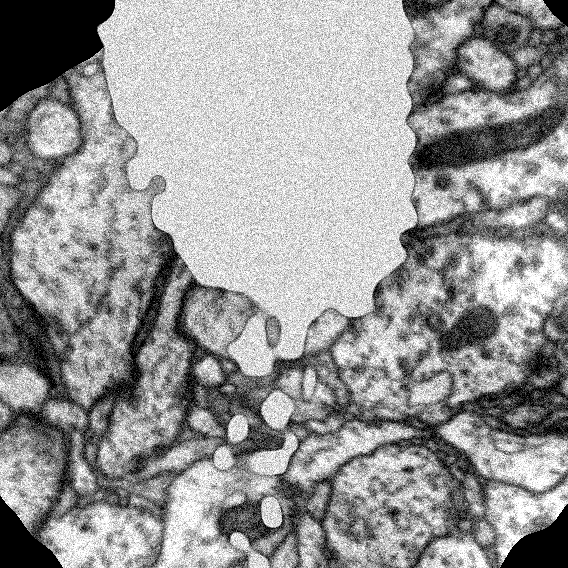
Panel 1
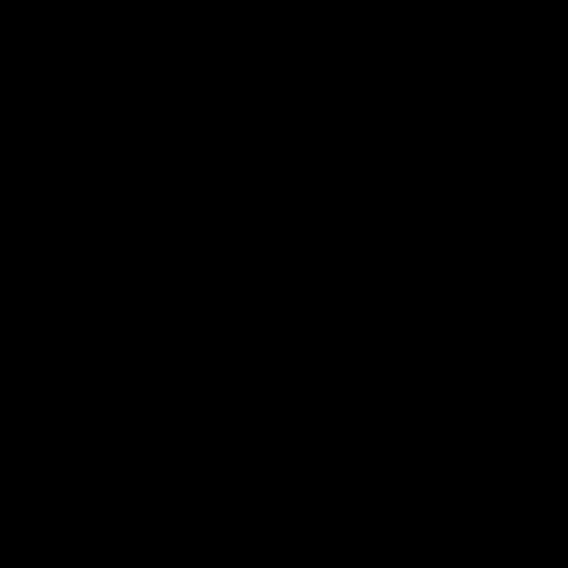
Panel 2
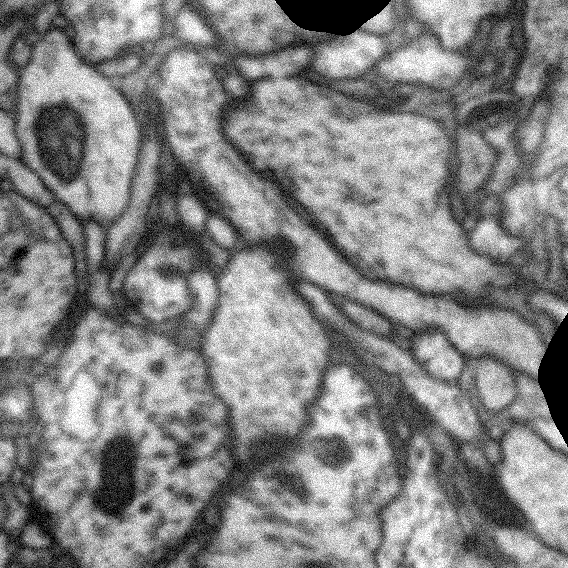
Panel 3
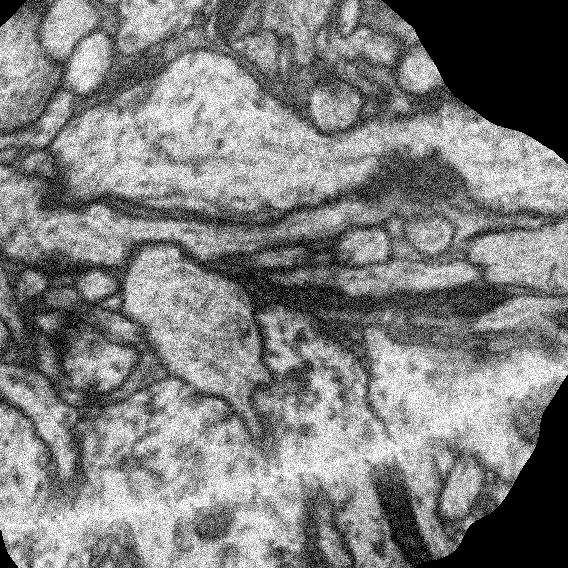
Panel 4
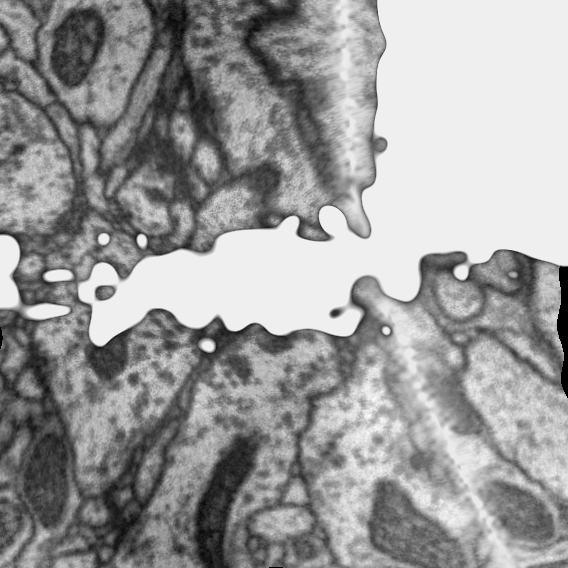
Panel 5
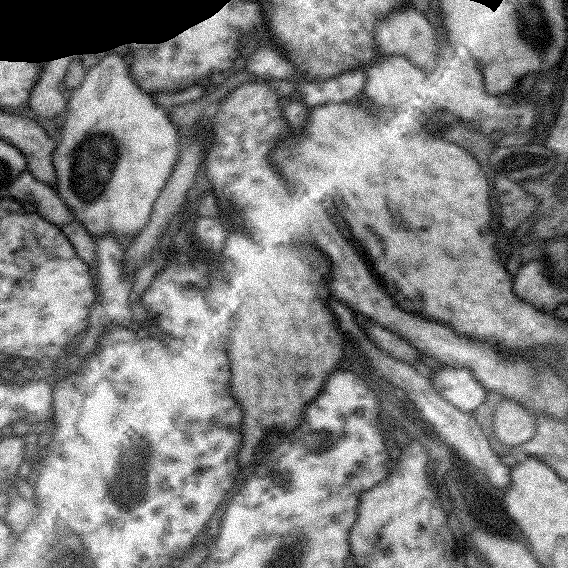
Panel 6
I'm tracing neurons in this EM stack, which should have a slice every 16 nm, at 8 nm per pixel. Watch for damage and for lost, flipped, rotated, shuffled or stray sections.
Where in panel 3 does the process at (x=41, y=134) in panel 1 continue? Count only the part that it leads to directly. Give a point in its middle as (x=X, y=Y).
(x=489, y=238)

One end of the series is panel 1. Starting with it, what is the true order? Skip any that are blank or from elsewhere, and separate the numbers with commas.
1, 4, 6, 5, 3

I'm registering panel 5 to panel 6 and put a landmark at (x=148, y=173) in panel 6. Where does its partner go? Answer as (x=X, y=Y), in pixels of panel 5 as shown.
(x=127, y=55)

